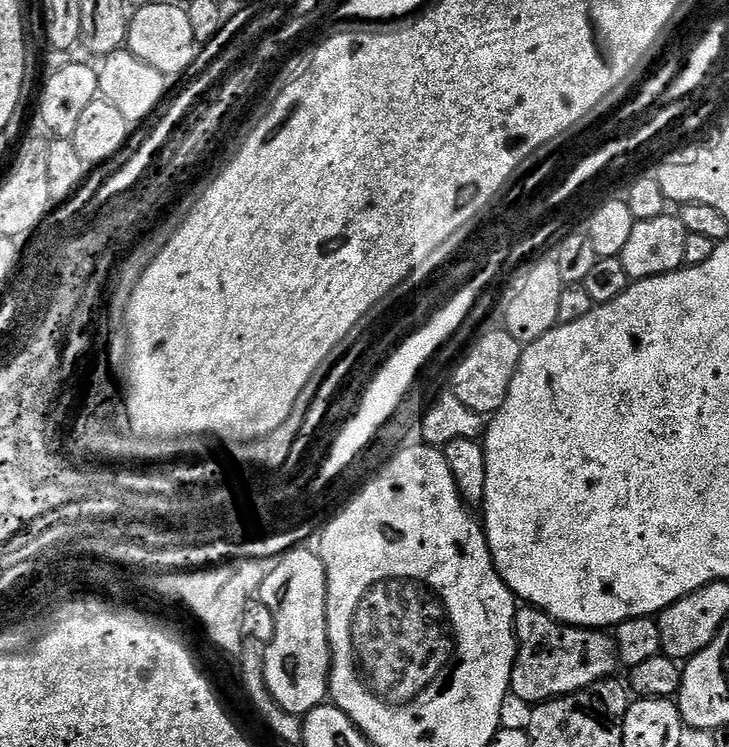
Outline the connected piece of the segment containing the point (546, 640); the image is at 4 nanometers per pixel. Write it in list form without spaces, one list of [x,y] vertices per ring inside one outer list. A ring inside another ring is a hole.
[[[520,606],[516,609],[516,661],[512,671],[513,697],[525,700],[528,706],[543,704],[545,700],[555,700],[557,696],[569,696],[571,692],[582,690],[599,680],[607,680],[618,668],[616,642],[607,631],[598,628],[575,628],[572,624],[561,624],[548,616],[541,608]]]

